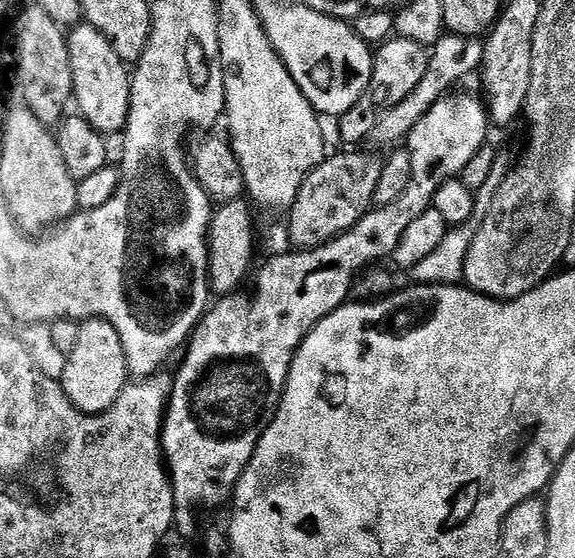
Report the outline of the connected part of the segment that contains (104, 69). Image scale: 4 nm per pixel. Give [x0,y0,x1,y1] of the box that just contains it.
[67,23,131,134]

